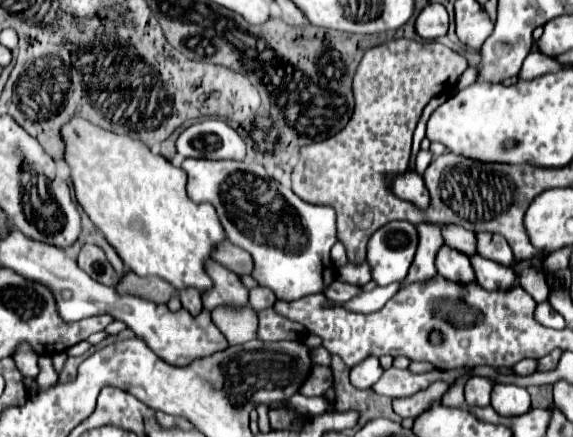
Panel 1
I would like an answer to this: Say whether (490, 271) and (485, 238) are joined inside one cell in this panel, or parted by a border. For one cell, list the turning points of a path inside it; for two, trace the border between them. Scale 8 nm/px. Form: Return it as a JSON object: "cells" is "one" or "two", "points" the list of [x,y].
{"cells":"two","points":[[478,254],[480,254],[482,257],[485,257],[486,259],[490,259],[490,261],[495,261],[500,265],[513,268]]}

